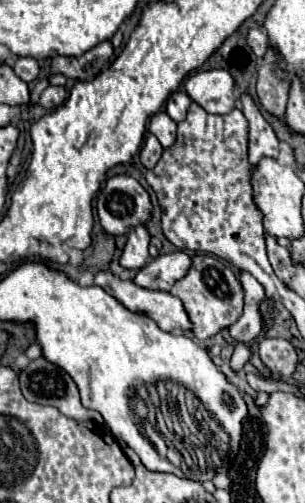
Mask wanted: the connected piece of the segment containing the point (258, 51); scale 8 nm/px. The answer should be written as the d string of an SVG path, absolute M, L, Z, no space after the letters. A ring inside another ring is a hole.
M257 28L249 30L249 34L247 34L247 44L249 44L249 48L253 50L253 54L255 54L257 58L263 58L263 56L265 56L265 52L267 52L267 36L265 36L261 30L257 30Z

